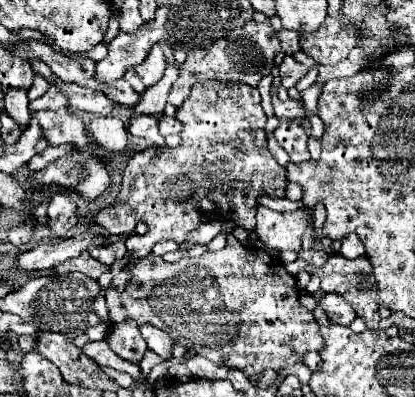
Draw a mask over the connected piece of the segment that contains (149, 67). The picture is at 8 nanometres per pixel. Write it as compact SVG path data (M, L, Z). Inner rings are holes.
M153 48L149 52L149 56L145 58L145 62L141 66L135 68L139 76L145 78L145 84L153 84L157 82L161 76L163 76L163 70L165 70L165 56L161 52L161 48Z

